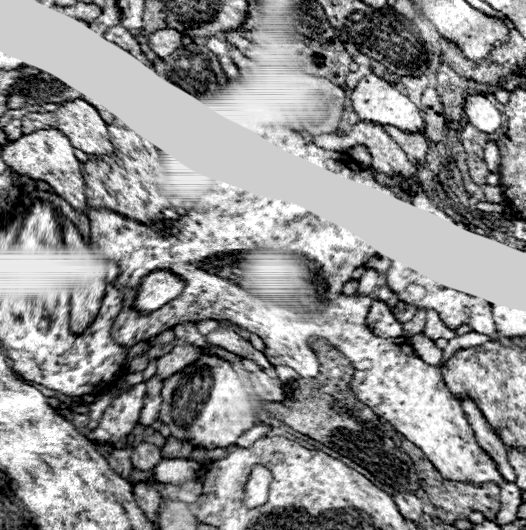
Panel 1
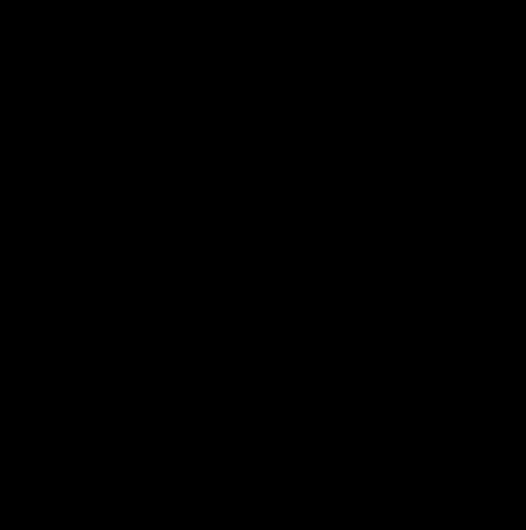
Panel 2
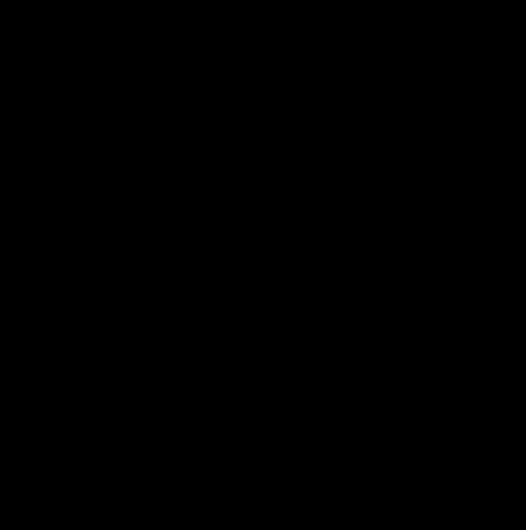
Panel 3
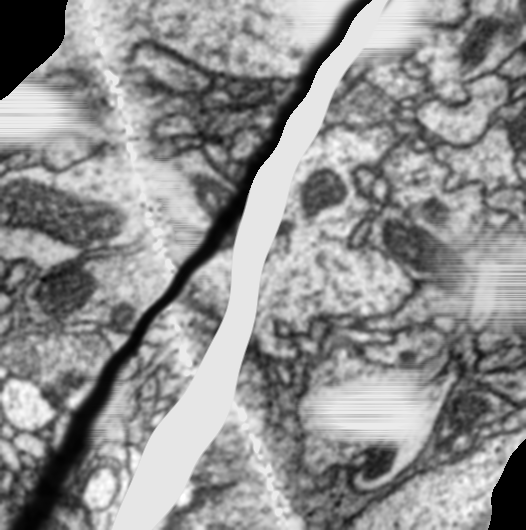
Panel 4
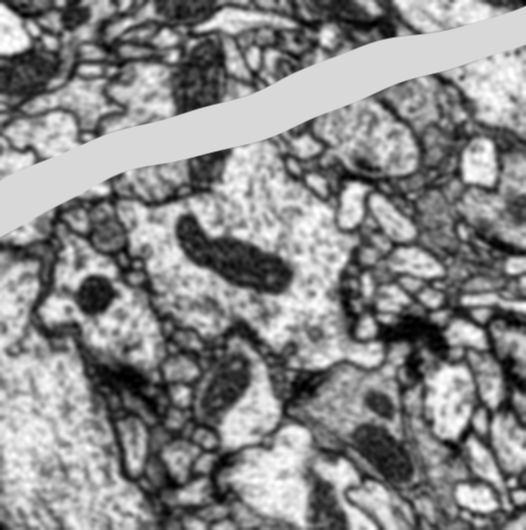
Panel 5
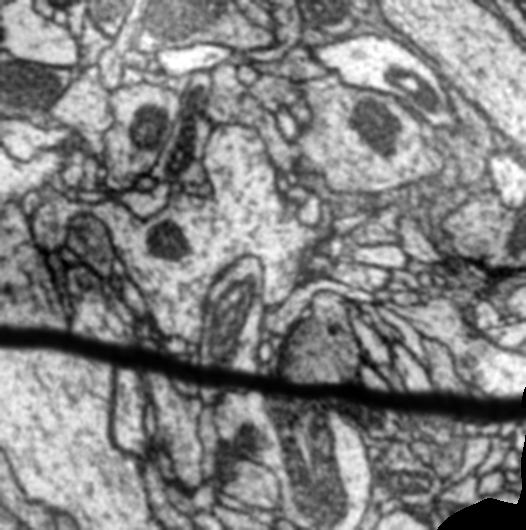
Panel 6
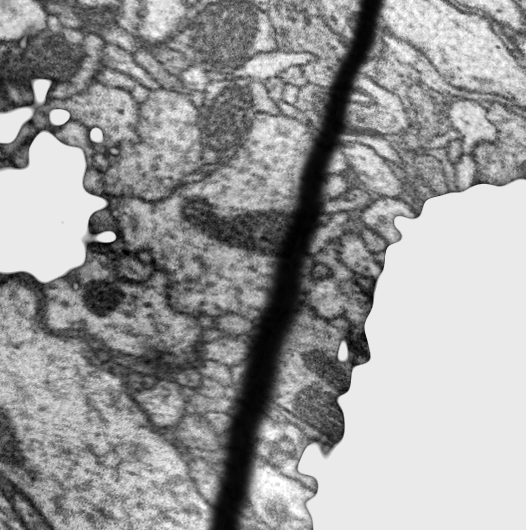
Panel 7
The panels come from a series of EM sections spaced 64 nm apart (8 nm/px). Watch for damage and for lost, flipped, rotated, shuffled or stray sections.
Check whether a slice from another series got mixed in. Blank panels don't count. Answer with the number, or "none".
none

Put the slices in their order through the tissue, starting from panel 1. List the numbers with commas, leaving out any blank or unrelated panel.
1, 7, 5, 4, 6

